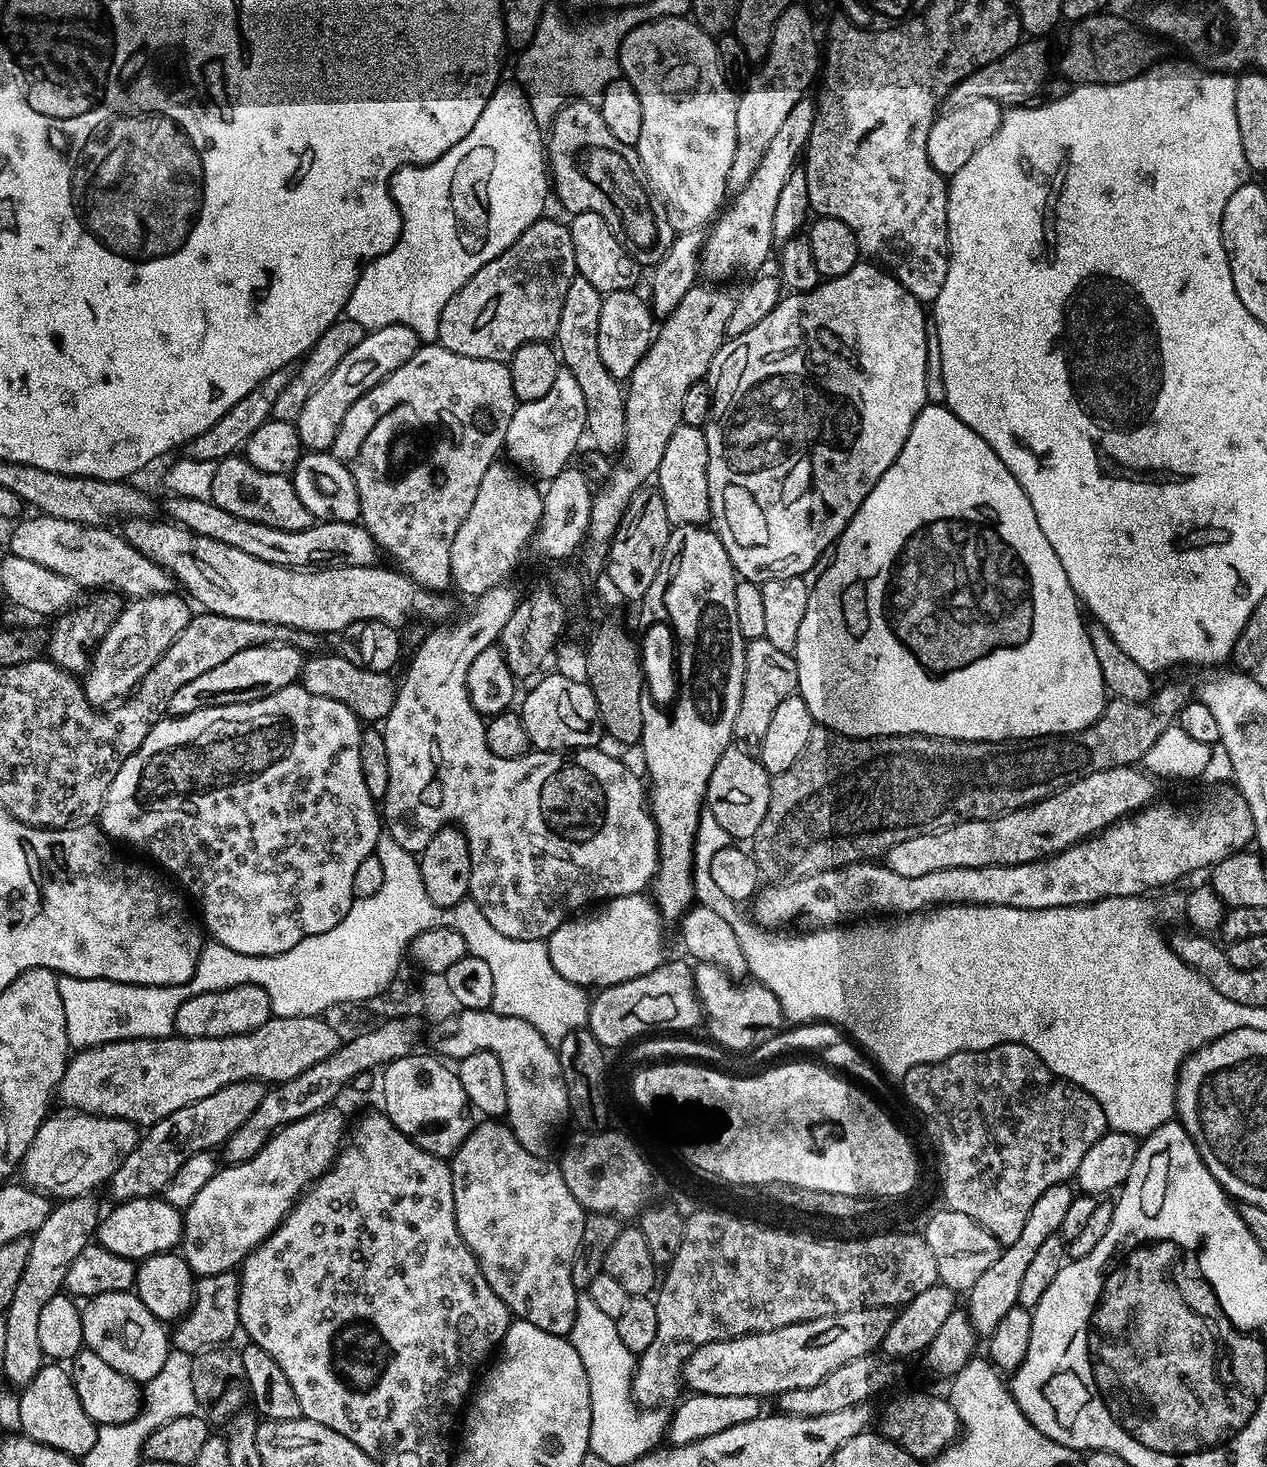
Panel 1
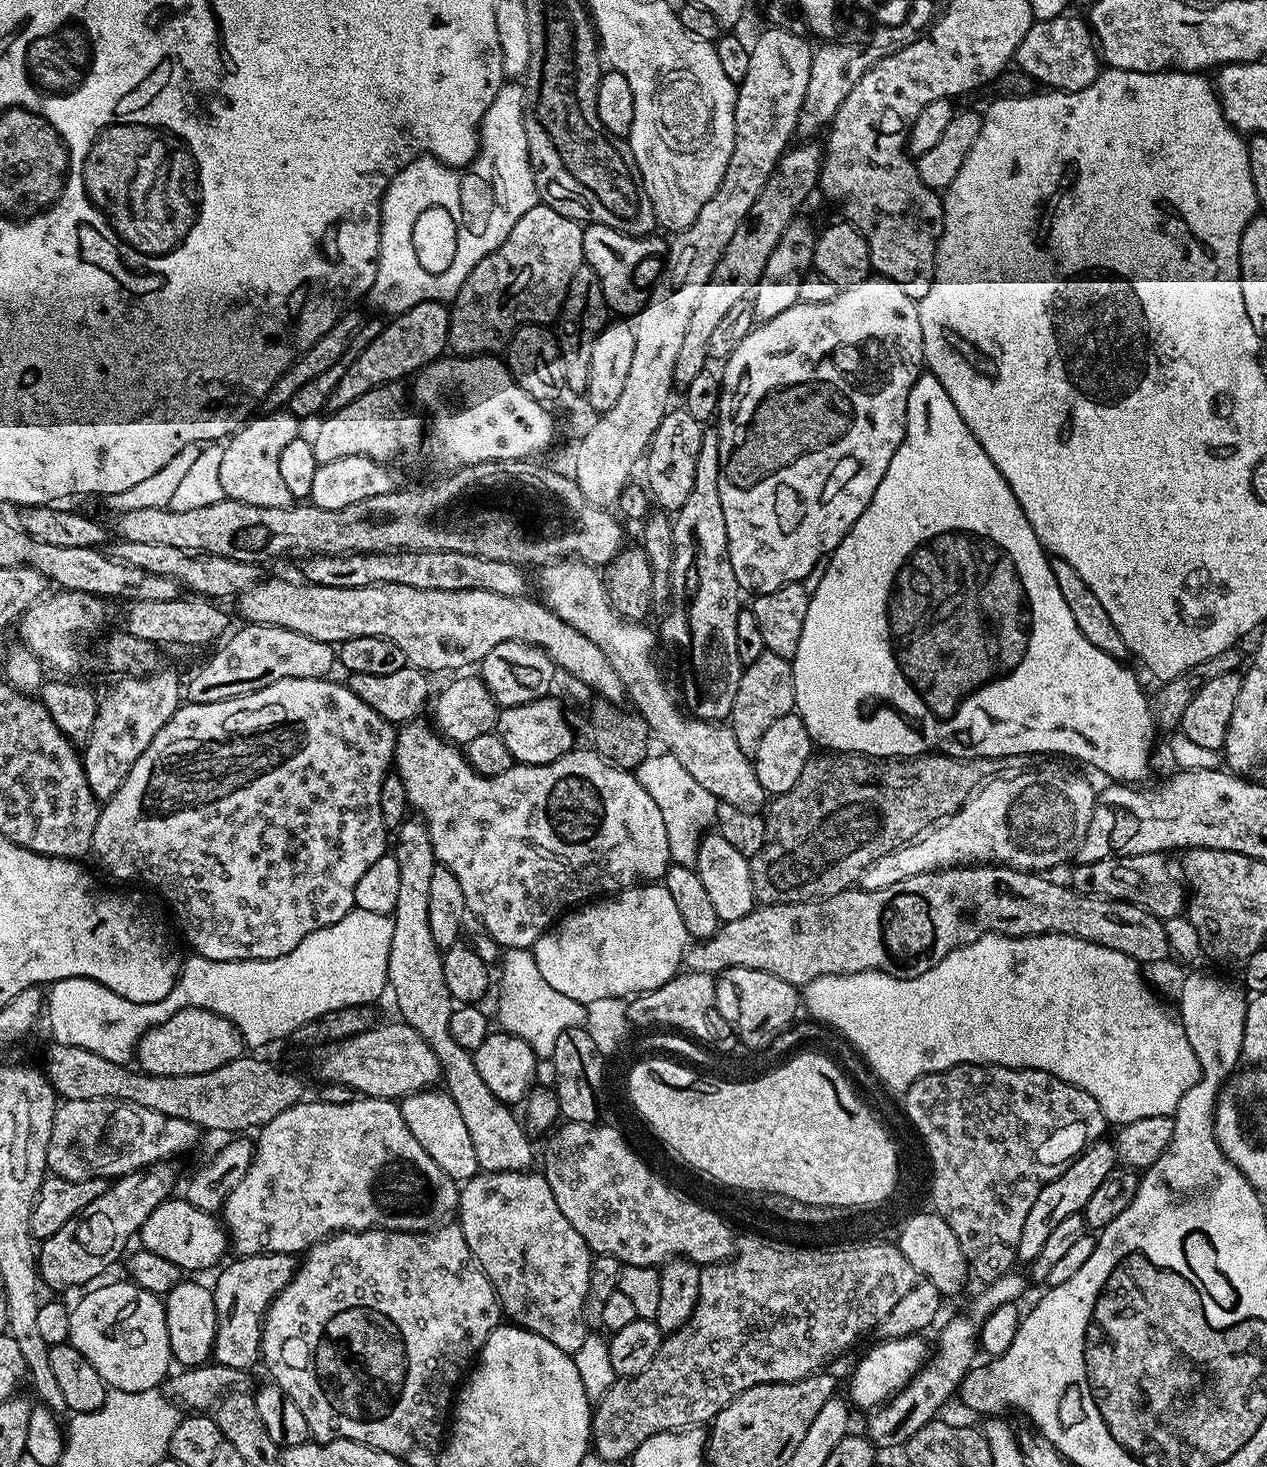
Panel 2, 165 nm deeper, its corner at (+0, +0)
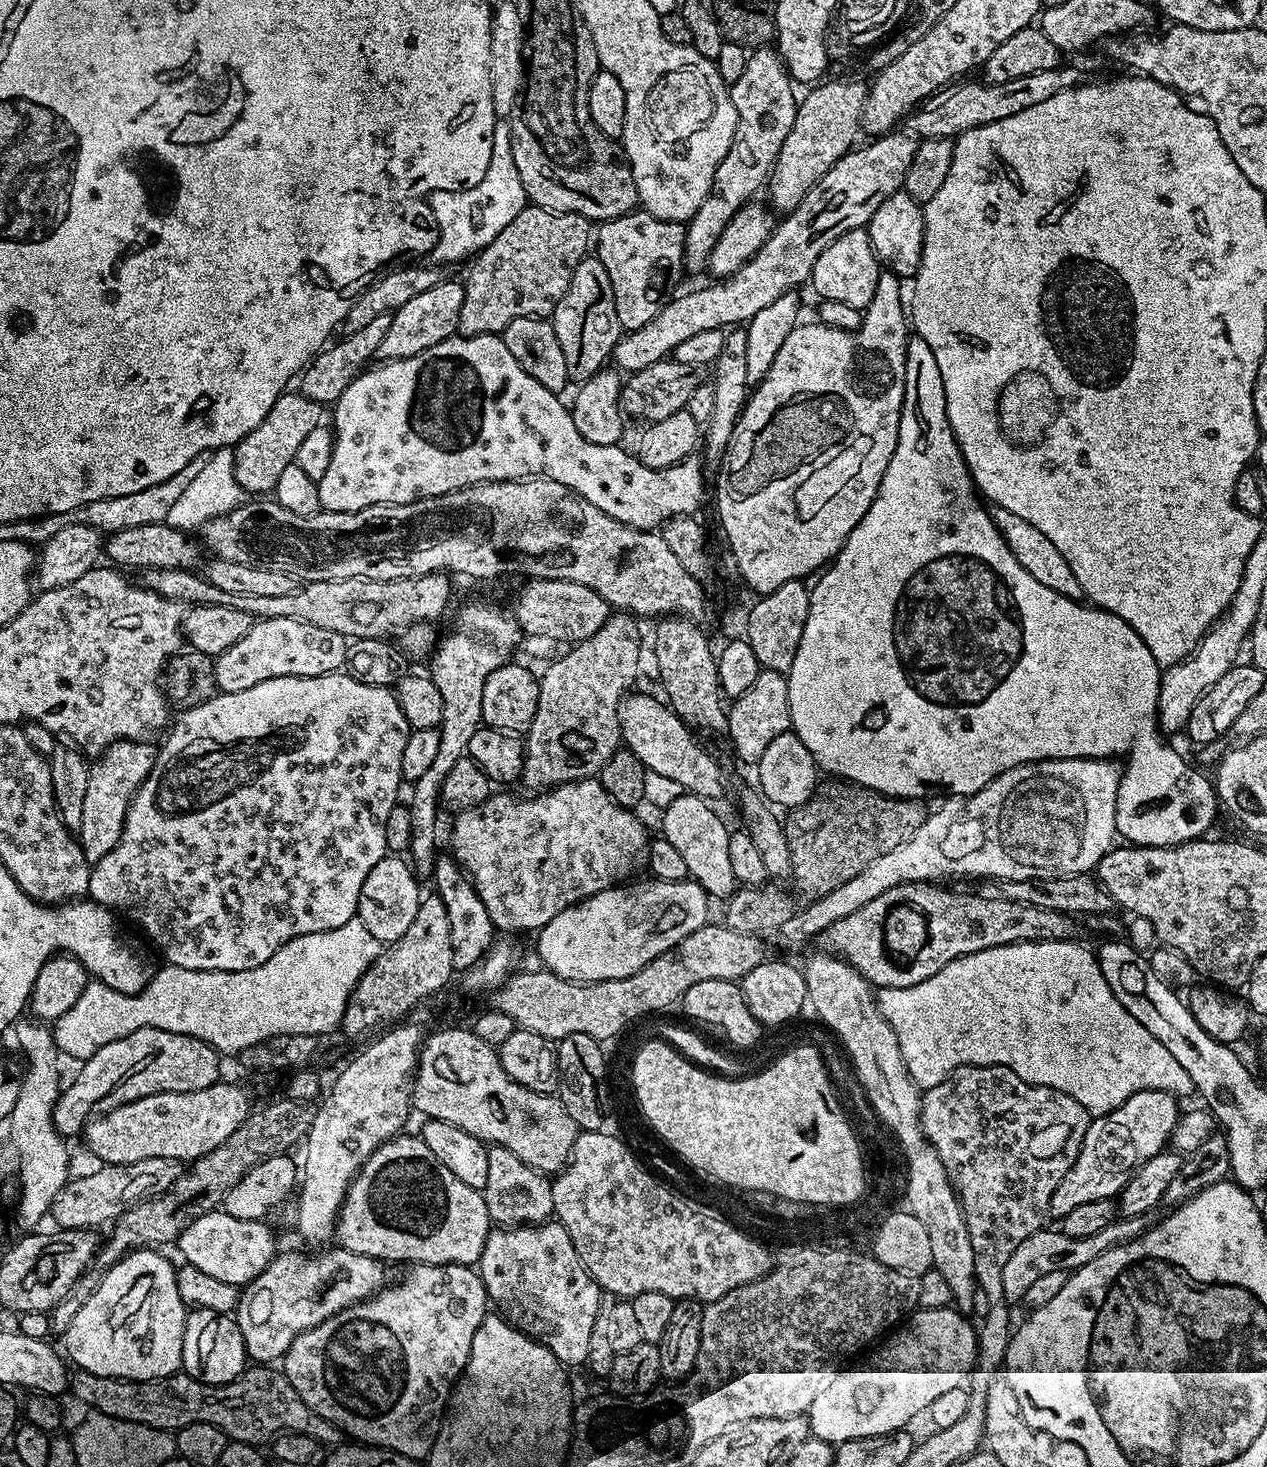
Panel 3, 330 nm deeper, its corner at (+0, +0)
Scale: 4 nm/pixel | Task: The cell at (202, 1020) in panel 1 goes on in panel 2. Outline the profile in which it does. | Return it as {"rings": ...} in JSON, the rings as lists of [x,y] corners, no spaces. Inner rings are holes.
{"rings":[[[183,1008],[178,1010],[166,1022],[156,1028],[149,1028],[140,1038],[136,1046],[134,1060],[139,1071],[148,1072],[151,1076],[177,1076],[178,1074],[206,1074],[210,1070],[218,1070],[218,1066],[226,1066],[226,1062],[234,1062],[245,1055],[246,1045],[242,1034],[225,1016],[214,1014],[205,1008]]]}

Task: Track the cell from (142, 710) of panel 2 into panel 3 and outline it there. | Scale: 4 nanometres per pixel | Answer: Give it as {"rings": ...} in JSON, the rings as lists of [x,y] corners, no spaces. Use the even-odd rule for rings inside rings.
{"rings":[[[119,740],[101,756],[95,757],[88,770],[90,778],[82,809],[82,826],[78,830],[78,839],[89,864],[98,863],[103,856],[110,854],[110,850],[114,850],[114,846],[118,846],[128,808],[142,782],[146,782],[156,761],[157,751],[157,745],[147,740]]]}

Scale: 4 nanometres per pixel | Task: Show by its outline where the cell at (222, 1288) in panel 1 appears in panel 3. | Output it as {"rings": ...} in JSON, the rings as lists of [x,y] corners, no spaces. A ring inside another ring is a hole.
{"rings":[[[339,1246],[324,1251],[328,1250],[321,1256],[281,1251],[272,1257],[258,1278],[243,1285],[234,1319],[238,1330],[242,1330],[249,1361],[260,1366],[279,1361],[290,1350],[298,1334],[318,1327],[334,1314],[347,1312],[351,1304],[359,1304],[385,1287],[385,1261],[354,1254],[354,1250]]]}

